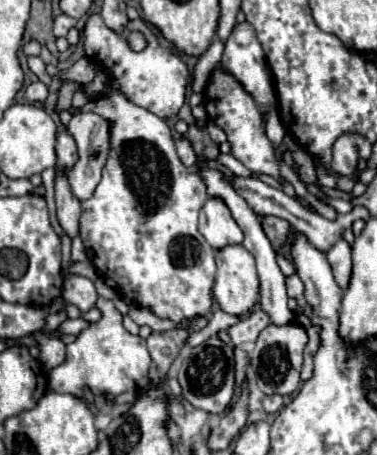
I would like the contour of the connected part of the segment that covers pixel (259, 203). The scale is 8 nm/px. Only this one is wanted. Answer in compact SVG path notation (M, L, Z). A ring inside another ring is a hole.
M234 175L234 177L228 177L228 183L236 189L240 197L244 197L244 199L248 201L248 205L250 205L250 209L252 209L254 213L258 213L258 215L274 215L274 217L286 219L296 231L300 231L300 233L304 231L306 237L310 239L310 243L312 243L312 245L318 245L318 249L322 249L322 251L330 249L330 245L334 245L334 241L338 241L338 237L342 237L342 231L344 231L346 227L350 227L352 221L354 221L352 215L338 215L336 221L328 221L328 219L324 219L322 215L304 209L296 199L284 195L280 189L274 189L274 187L262 183L260 179L253 177L236 177L236 175Z

